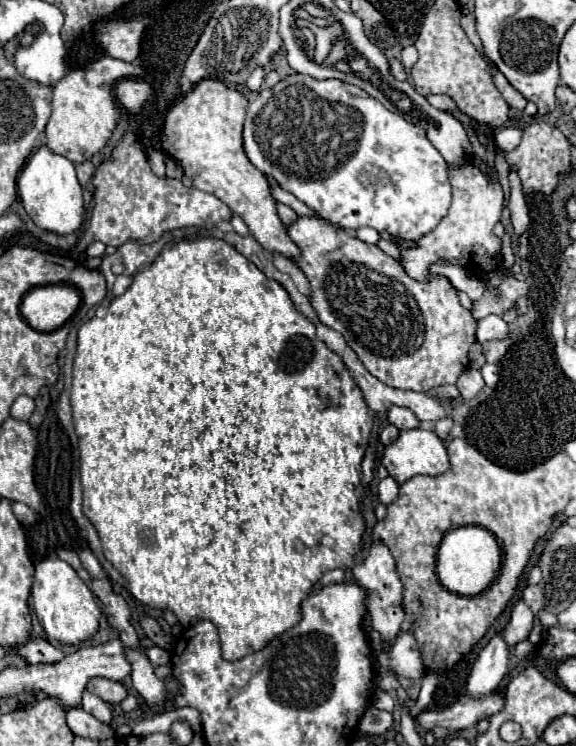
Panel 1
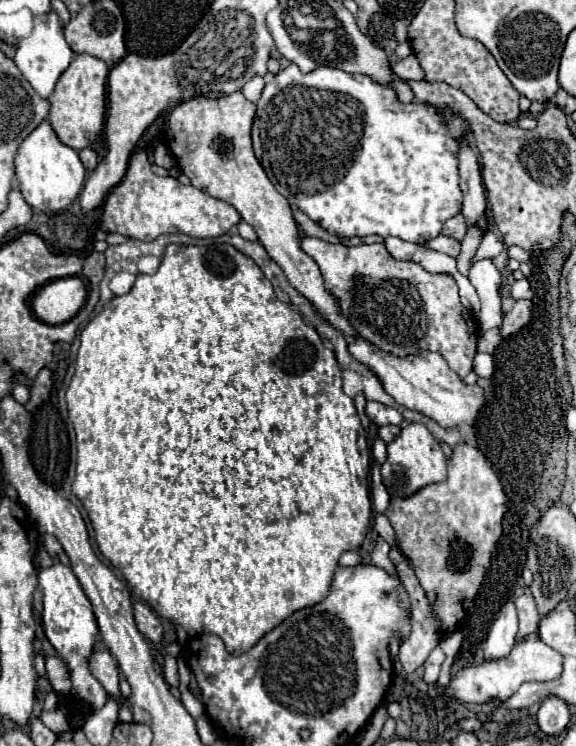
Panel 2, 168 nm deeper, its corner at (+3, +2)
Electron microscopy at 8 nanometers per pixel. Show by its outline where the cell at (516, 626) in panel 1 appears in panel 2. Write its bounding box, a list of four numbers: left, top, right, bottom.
[516,594,538,640]

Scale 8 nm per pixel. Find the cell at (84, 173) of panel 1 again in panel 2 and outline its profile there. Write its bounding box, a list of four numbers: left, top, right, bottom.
[78,148,98,172]

